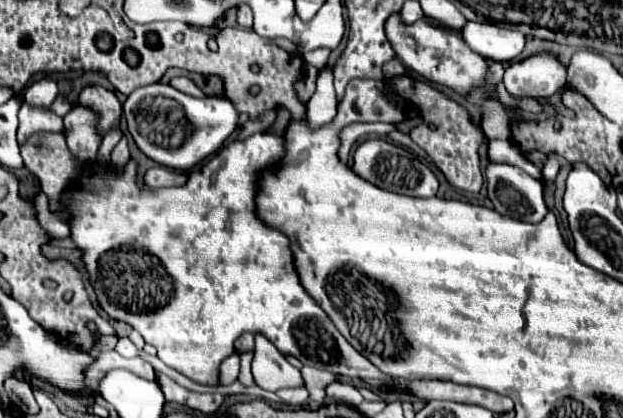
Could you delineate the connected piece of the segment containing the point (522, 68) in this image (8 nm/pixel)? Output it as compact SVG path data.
M549 53L519 61L505 69L503 85L513 97L549 97L565 87L565 67Z

